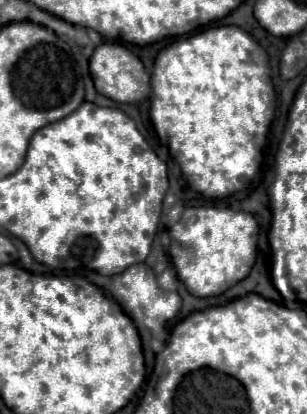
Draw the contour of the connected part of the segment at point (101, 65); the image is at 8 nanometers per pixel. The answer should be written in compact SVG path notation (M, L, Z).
M114 42L100 44L90 58L90 74L96 90L118 104L136 104L150 96L150 76L146 74L144 64L140 62L140 58L136 58L130 50L126 50L120 44Z

